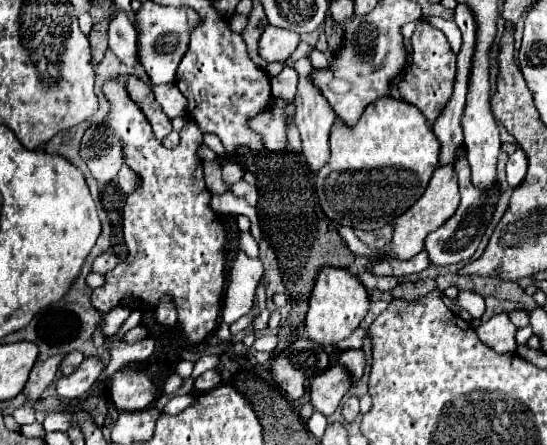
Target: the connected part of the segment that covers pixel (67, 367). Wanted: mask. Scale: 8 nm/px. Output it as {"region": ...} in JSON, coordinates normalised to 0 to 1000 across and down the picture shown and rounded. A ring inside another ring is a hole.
{"region":[[[132,791],[132,796],[124,796],[124,800],[113,809],[113,818],[110,818],[113,840],[117,840],[117,845],[121,845],[121,840],[132,840],[135,827],[146,822],[146,813],[150,813],[150,796],[146,796],[146,791]]]}

